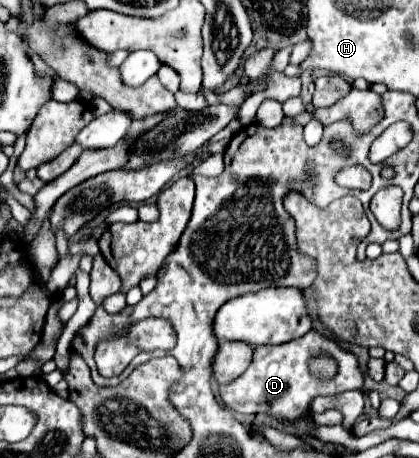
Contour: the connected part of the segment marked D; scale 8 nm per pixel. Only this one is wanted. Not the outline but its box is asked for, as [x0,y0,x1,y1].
[219,331,365,419]

